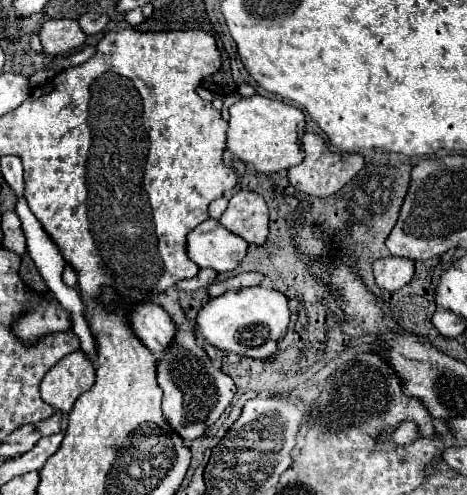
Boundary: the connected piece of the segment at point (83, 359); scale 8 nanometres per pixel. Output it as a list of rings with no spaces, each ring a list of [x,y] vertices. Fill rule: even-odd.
[[[83,352],[63,356],[43,378],[41,398],[61,414],[69,414],[75,400],[95,384],[95,366]]]

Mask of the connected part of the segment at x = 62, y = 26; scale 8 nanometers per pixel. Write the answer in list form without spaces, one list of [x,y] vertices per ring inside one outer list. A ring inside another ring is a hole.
[[[61,18],[61,20],[49,20],[43,24],[41,32],[39,32],[43,50],[47,54],[67,54],[69,50],[75,50],[79,46],[83,46],[85,42],[85,32],[81,30],[77,20],[69,20],[69,18]]]

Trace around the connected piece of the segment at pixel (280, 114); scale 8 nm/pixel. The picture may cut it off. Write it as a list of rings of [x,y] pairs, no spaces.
[[[251,96],[241,98],[229,108],[229,128],[227,128],[227,150],[237,156],[241,162],[249,162],[257,172],[271,174],[291,166],[301,164],[301,136],[305,128],[305,116],[299,108],[285,104],[281,100],[273,100],[267,96]]]

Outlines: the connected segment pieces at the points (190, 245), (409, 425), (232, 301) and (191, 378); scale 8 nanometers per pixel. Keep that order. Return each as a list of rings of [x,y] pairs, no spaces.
[[[219,220],[201,222],[187,234],[187,256],[199,268],[213,268],[217,272],[231,272],[247,254],[247,242],[225,230]]]
[[[401,422],[389,436],[389,442],[395,446],[407,446],[409,442],[419,438],[419,430],[415,422]]]
[[[251,286],[243,290],[229,290],[223,296],[209,300],[199,312],[197,324],[205,342],[225,352],[263,360],[275,354],[279,342],[287,332],[289,316],[291,312],[287,308],[287,296],[283,292],[263,286]]]
[[[177,328],[173,340],[175,342],[165,348],[165,354],[157,362],[157,384],[163,390],[163,418],[185,442],[191,442],[203,436],[203,432],[225,412],[235,396],[235,382],[211,362],[201,344],[197,344],[193,332]]]

